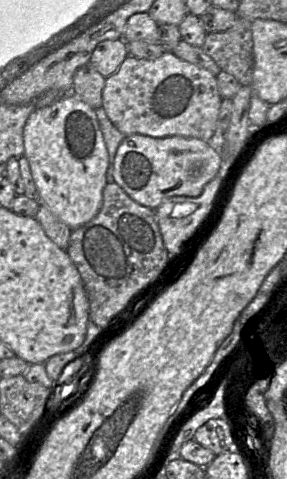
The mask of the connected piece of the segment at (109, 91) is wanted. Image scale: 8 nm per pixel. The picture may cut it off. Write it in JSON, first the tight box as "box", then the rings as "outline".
{"box":[102,51,222,144],"outline":[[[165,51],[154,60],[129,55],[117,72],[105,79],[102,109],[125,136],[183,136],[216,144],[222,97],[216,76]]]}

